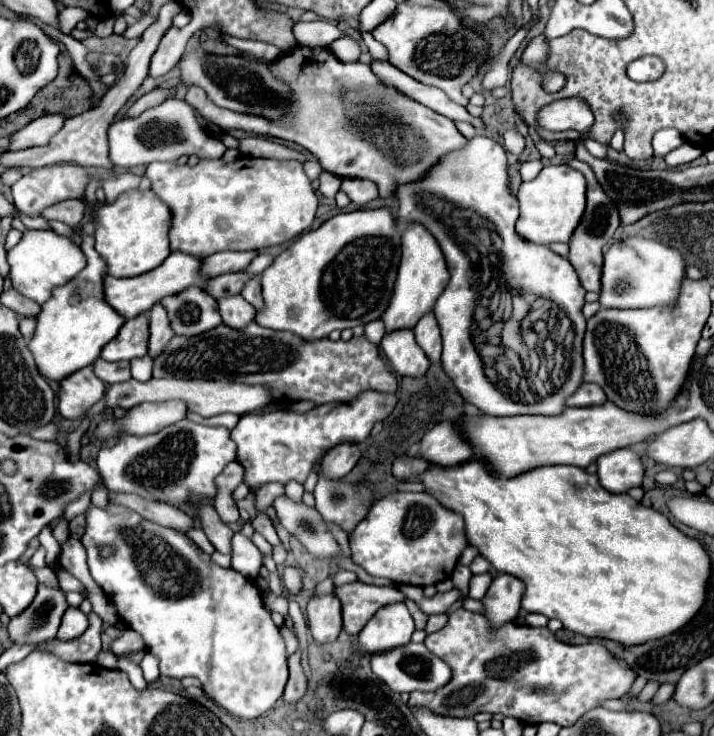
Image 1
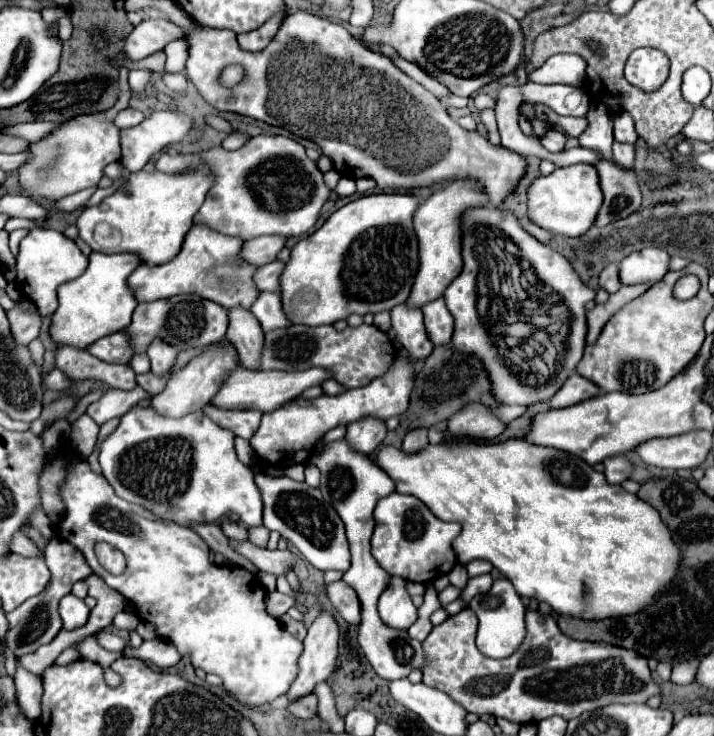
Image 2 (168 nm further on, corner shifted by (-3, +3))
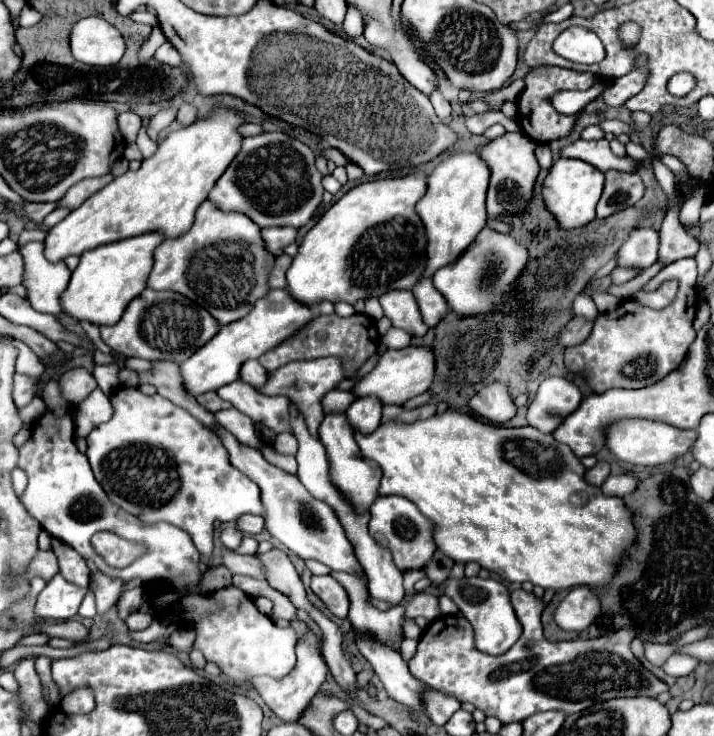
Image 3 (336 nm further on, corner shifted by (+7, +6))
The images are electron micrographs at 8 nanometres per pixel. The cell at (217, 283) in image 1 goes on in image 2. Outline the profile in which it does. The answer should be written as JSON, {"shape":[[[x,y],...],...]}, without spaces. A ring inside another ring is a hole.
{"shape":[[[273,261],[269,265],[259,267],[255,275],[255,283],[261,291],[279,291],[279,275],[283,273],[285,263],[283,261]]]}

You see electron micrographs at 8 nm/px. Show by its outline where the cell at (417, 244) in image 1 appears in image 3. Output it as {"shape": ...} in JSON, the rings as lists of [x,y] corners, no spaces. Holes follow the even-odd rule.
{"shape":[[[457,152],[451,154],[447,160],[443,160],[427,178],[427,192],[425,196],[417,202],[417,214],[423,222],[425,236],[427,236],[427,262],[421,278],[431,278],[439,268],[453,264],[457,256],[475,240],[477,232],[485,226],[487,212],[485,212],[485,192],[489,186],[489,168],[481,162],[481,158],[475,152]]]}

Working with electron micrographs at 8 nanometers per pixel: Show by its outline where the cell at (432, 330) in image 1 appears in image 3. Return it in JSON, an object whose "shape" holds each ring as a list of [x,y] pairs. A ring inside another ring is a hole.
{"shape":[[[429,278],[425,280],[419,280],[413,290],[415,294],[415,300],[419,304],[419,312],[423,316],[423,322],[429,326],[429,328],[435,328],[447,314],[447,302],[445,298],[435,290],[433,282]]]}

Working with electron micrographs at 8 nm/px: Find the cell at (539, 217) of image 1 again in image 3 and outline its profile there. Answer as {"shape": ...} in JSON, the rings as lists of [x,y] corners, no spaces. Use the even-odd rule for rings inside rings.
{"shape":[[[559,158],[541,186],[541,196],[547,212],[557,220],[561,228],[581,228],[595,218],[595,206],[603,188],[603,172],[583,160]]]}

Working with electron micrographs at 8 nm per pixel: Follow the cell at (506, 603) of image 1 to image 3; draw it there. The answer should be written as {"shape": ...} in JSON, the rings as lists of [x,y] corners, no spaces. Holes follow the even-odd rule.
{"shape":[[[463,578],[463,580],[447,580],[445,582],[445,594],[453,598],[453,602],[459,606],[463,616],[471,622],[475,630],[475,648],[479,652],[497,656],[507,652],[521,636],[521,624],[515,616],[515,610],[509,600],[509,590],[503,582],[493,578]]]}

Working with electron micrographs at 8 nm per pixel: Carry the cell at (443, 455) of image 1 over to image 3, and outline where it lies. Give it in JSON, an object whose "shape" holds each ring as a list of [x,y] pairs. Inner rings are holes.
{"shape":[[[489,384],[489,388],[481,390],[477,396],[469,400],[469,408],[475,416],[483,418],[489,424],[501,426],[507,420],[511,420],[517,412],[513,398],[509,396],[507,388],[503,384]]]}

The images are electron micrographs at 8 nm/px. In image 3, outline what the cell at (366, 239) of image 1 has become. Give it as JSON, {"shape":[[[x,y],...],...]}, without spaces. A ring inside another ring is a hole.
{"shape":[[[421,172],[405,178],[363,182],[351,188],[303,236],[297,256],[287,270],[287,292],[299,304],[313,308],[323,300],[355,304],[357,300],[379,298],[391,290],[411,290],[425,268],[425,230],[415,214],[415,204],[425,190],[427,182]]]}

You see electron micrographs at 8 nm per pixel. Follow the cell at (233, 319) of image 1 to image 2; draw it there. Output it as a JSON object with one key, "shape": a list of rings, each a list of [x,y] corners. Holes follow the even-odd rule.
{"shape":[[[235,307],[229,311],[229,329],[227,339],[237,347],[241,365],[249,371],[259,371],[259,359],[263,353],[263,331],[259,321],[251,311]]]}

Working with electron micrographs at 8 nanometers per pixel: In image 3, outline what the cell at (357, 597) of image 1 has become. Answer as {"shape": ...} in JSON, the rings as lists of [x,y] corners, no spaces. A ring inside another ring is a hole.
{"shape":[[[313,576],[311,590],[325,602],[325,606],[331,610],[333,616],[347,618],[347,610],[349,610],[347,592],[333,576]]]}

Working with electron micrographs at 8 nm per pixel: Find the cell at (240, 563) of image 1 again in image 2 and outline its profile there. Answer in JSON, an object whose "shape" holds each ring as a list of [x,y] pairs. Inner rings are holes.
{"shape":[[[263,525],[251,527],[251,529],[249,529],[249,541],[255,543],[257,547],[265,547],[267,541],[269,541],[269,531],[267,531],[267,527],[263,527]]]}

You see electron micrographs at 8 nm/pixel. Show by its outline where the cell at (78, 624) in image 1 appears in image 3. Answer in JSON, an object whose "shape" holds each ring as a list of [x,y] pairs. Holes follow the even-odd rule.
{"shape":[[[55,574],[39,594],[35,612],[43,620],[71,620],[77,614],[79,604],[87,592],[89,588],[77,588],[75,584],[61,578],[61,574]]]}

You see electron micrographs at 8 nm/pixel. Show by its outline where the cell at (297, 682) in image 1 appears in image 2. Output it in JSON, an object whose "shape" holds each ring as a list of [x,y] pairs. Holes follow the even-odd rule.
{"shape":[[[307,695],[295,703],[291,703],[287,707],[295,717],[299,719],[311,719],[311,717],[317,717],[317,695]]]}

